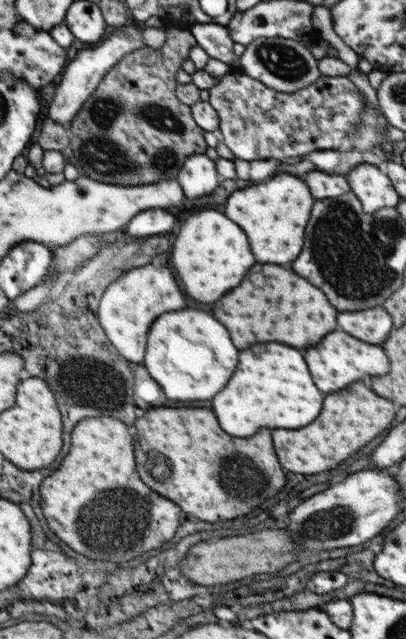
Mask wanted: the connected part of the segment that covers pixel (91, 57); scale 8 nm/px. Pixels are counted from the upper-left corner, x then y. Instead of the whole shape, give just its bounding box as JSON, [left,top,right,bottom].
[49,22,145,126]

